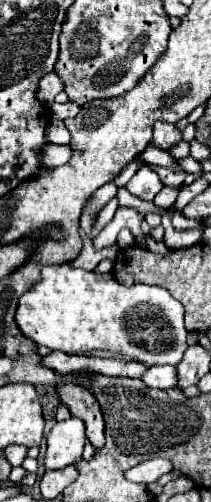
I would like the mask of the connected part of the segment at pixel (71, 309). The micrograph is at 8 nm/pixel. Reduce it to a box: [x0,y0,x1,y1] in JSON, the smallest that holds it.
[16,262,188,366]

